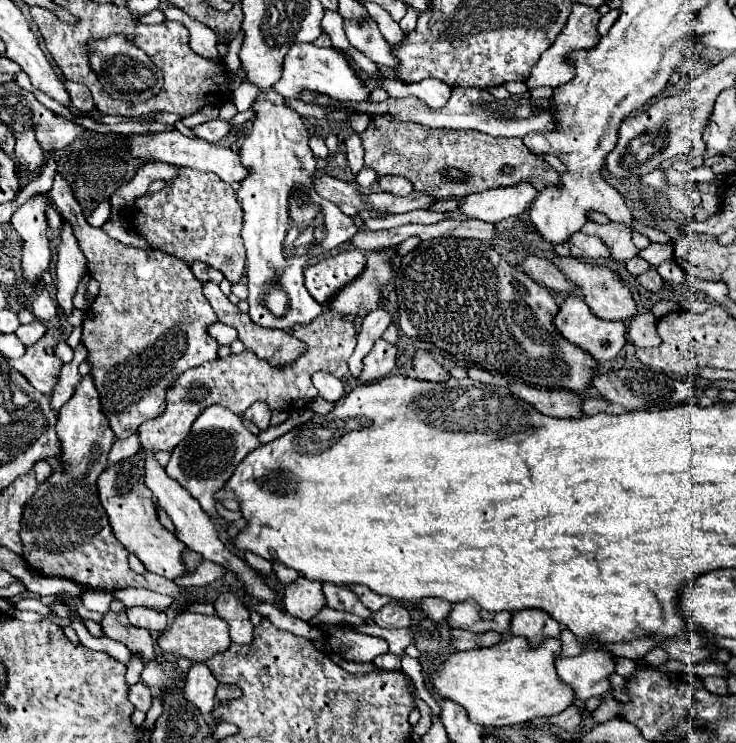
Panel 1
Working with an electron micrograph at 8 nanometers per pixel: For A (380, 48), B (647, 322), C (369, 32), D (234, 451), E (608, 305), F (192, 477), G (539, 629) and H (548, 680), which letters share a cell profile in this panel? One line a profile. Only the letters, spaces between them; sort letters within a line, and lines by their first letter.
A C
B
D F
E
G
H

